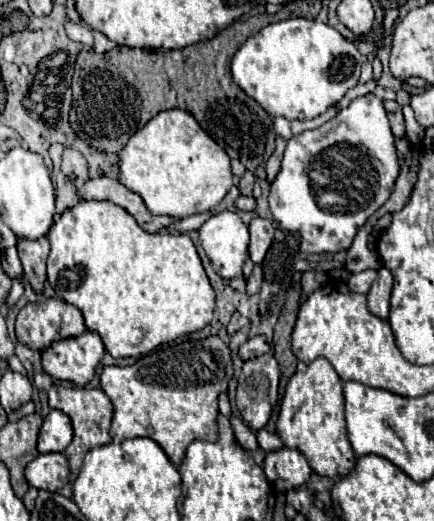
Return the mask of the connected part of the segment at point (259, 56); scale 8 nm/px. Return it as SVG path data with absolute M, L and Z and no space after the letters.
M290 18L268 24L242 44L232 58L232 80L270 116L312 120L358 84L360 66L362 54L338 30L318 20Z

